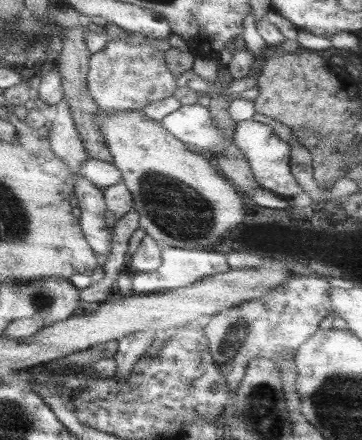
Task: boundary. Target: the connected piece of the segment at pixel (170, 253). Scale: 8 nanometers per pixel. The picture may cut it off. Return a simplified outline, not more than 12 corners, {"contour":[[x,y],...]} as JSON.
{"contour":[[160,244],[161,263],[131,273],[133,294],[185,287],[227,271],[223,253]]}

